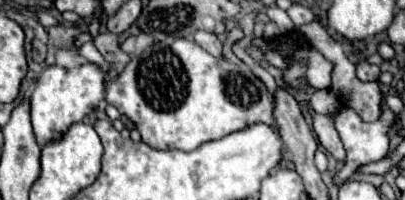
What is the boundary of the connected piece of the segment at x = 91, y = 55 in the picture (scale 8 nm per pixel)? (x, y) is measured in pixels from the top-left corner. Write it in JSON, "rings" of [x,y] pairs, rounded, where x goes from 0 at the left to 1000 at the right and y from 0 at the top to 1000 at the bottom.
{"rings":[[[220,205],[220,215],[210,215],[210,225],[200,235],[200,275],[205,275],[215,305],[235,315],[235,325],[249,325],[249,335],[259,335],[259,325],[264,325],[264,315],[259,315],[259,295],[249,285],[249,265],[235,245],[230,205]]]}

